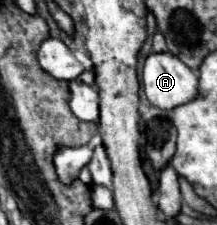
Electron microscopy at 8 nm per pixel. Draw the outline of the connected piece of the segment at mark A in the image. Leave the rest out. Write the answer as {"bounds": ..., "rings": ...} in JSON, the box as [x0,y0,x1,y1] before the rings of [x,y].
{"bounds":[143,53,199,111],"rings":[[[151,53],[143,67],[143,91],[151,105],[171,111],[197,97],[199,79],[193,69],[169,53]]]}

